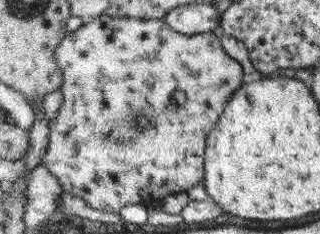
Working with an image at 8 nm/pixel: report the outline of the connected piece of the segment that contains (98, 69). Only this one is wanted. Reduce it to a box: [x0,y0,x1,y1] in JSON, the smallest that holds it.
[43,16,245,214]

